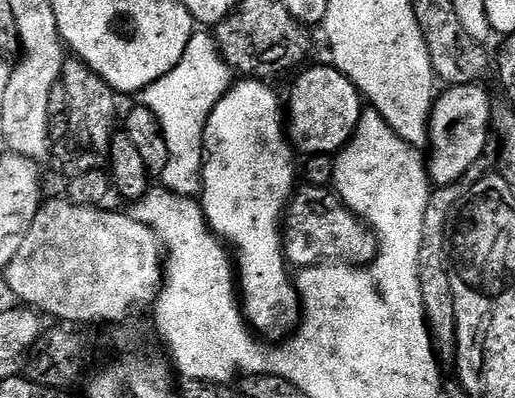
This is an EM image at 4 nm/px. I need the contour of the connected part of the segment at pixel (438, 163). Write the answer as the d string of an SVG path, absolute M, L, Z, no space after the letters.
M480 83L454 84L446 87L445 93L433 102L429 120L427 143L427 167L429 178L437 186L453 186L477 164L491 140L491 121L495 111L489 102L489 92Z

